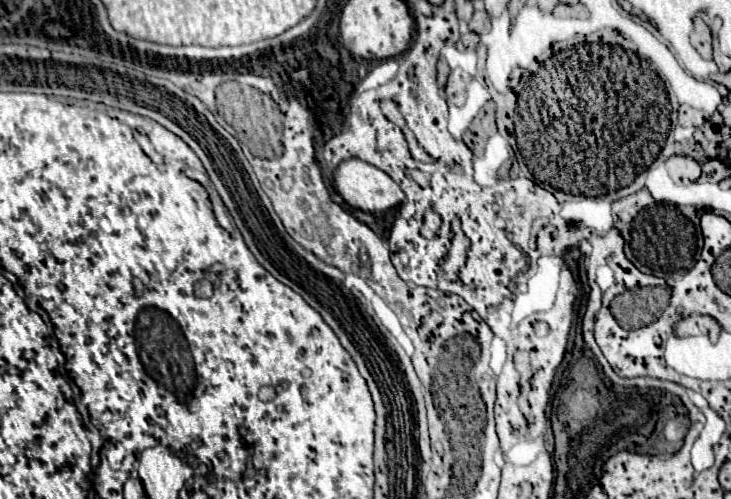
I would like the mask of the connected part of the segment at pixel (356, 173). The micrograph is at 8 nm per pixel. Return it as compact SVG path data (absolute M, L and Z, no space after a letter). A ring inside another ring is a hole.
M345 159L337 165L335 169L335 185L337 185L337 193L355 209L361 211L369 211L369 213L383 213L389 207L399 205L405 199L405 193L401 191L401 187L383 171L379 171L377 167L361 161L361 159Z

